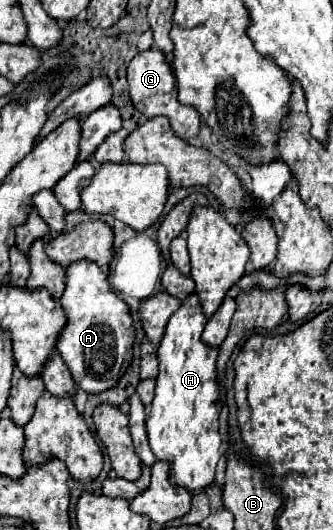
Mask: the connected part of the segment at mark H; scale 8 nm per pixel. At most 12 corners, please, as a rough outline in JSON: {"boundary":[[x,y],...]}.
{"boundary":[[197,294],[159,346],[147,438],[171,482],[211,486],[223,454],[215,348]]}

